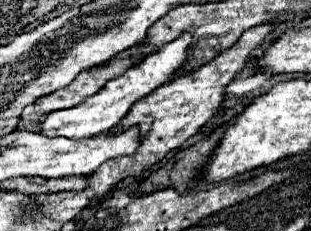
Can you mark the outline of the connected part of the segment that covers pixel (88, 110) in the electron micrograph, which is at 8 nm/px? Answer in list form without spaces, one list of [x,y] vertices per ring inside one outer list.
[[[183,35],[183,39],[175,39],[175,43],[167,43],[167,47],[159,49],[159,53],[147,55],[147,59],[143,59],[143,63],[131,67],[121,77],[107,81],[107,85],[97,95],[87,97],[87,101],[83,101],[71,109],[53,111],[51,115],[45,115],[41,119],[39,133],[45,137],[87,139],[87,137],[95,137],[95,135],[111,131],[111,127],[115,123],[119,123],[123,119],[123,115],[127,115],[127,111],[131,109],[131,105],[135,101],[139,101],[147,93],[155,91],[159,85],[169,83],[173,79],[175,71],[179,71],[179,67],[185,63],[185,57],[187,57],[187,35]]]

